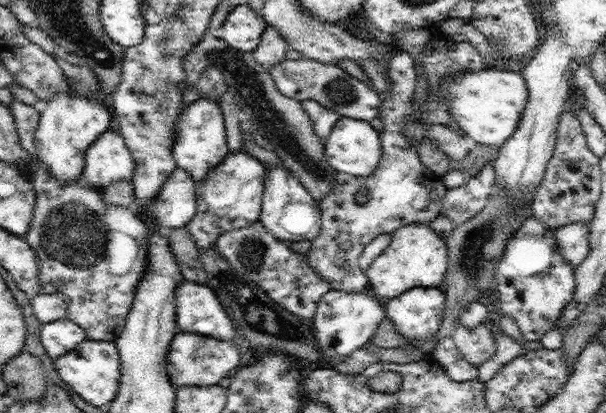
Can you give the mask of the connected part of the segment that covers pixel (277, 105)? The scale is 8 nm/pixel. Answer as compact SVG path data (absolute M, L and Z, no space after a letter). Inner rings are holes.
M206 32L199 43L185 55L183 66L187 72L187 85L195 87L209 66L221 70L228 84L227 95L239 109L249 115L250 121L259 134L267 137L269 144L283 166L309 191L318 202L329 196L336 187L336 169L329 166L324 155L321 137L313 129L309 114L299 100L285 97L271 79L271 73L254 56L254 52L245 52L229 47L223 38L216 38Z

